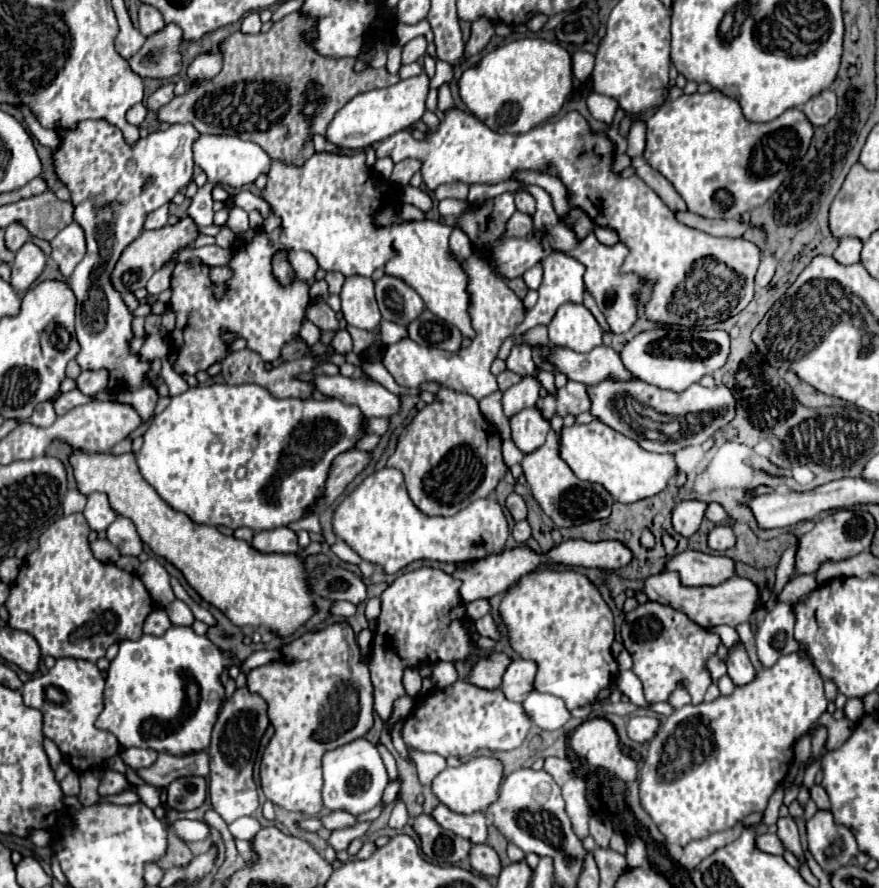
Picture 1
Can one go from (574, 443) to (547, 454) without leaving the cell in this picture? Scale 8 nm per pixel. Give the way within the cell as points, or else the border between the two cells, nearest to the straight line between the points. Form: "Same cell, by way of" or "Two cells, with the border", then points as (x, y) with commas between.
Two cells, with the border (558, 433), (560, 457), (572, 469), (574, 475), (581, 480), (602, 485), (612, 495), (615, 502)

